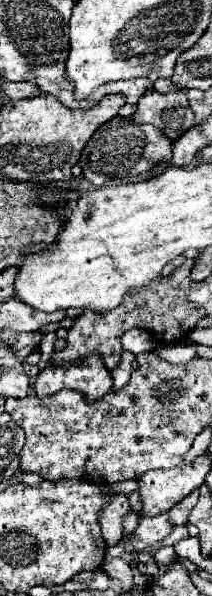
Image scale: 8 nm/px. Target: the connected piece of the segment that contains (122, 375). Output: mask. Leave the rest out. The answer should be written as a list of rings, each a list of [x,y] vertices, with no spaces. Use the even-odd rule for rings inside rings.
[[[124,350],[122,352],[122,360],[120,360],[120,364],[112,370],[112,376],[114,376],[114,386],[112,386],[112,390],[120,390],[124,384],[128,384],[128,378],[130,378],[130,374],[132,374],[132,362],[134,362],[134,354],[132,352],[128,352],[128,350]]]

